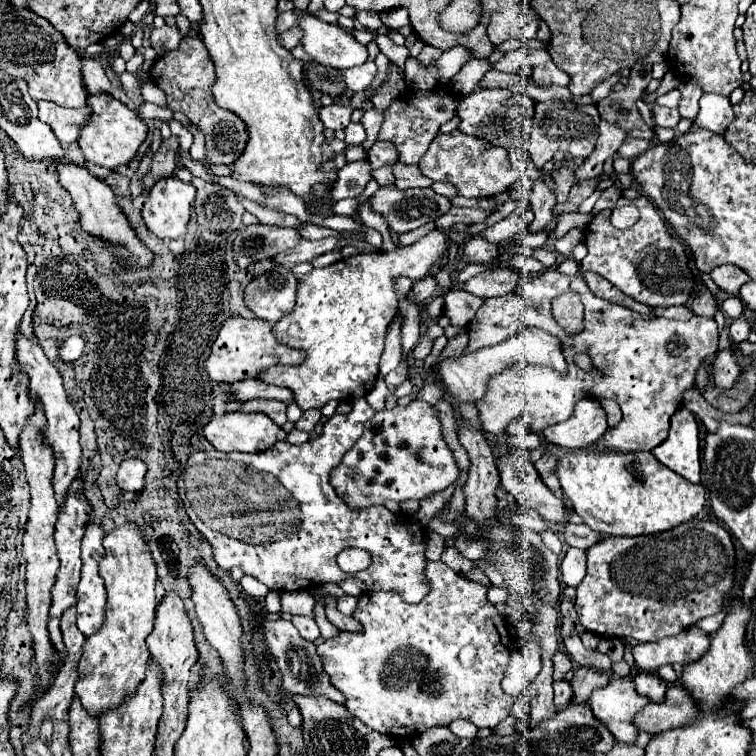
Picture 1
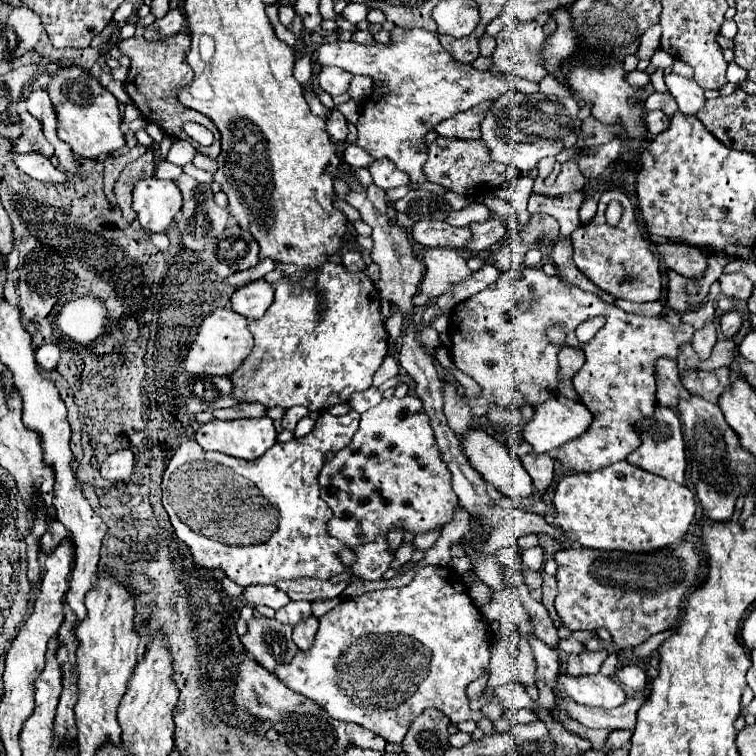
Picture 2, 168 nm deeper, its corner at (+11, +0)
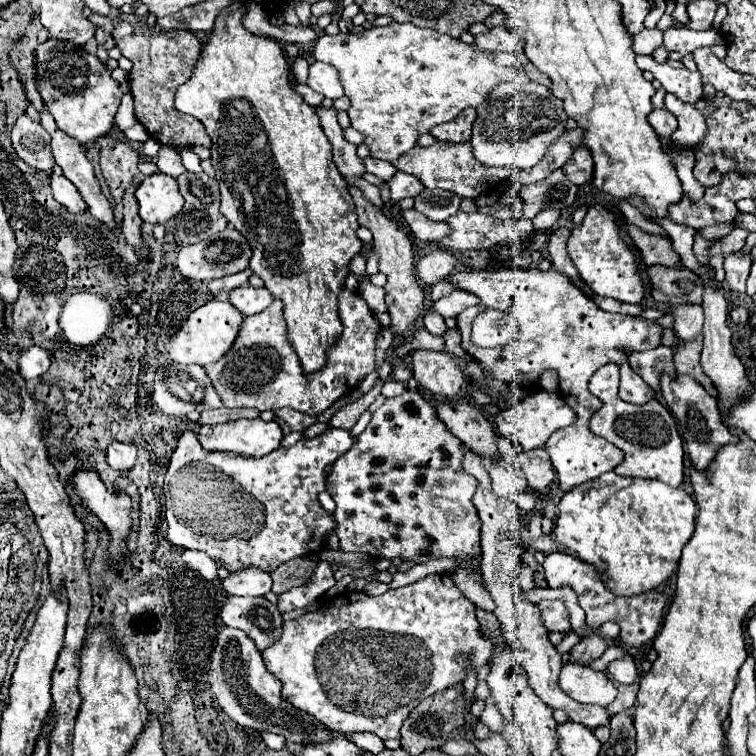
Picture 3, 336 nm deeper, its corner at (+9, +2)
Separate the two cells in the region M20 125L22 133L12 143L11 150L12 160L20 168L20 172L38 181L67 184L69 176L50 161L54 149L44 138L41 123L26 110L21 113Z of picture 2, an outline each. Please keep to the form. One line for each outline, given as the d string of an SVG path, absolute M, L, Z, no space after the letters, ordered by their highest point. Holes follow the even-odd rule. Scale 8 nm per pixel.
M28 110L22 111L21 135L12 143L12 149L17 154L39 153L40 156L50 159L54 155L52 145L44 138L42 125L35 117L32 117Z
M12 149L11 154L20 172L26 173L33 179L57 185L67 184L69 176L59 167L52 165L50 159L40 156L39 153L17 154Z

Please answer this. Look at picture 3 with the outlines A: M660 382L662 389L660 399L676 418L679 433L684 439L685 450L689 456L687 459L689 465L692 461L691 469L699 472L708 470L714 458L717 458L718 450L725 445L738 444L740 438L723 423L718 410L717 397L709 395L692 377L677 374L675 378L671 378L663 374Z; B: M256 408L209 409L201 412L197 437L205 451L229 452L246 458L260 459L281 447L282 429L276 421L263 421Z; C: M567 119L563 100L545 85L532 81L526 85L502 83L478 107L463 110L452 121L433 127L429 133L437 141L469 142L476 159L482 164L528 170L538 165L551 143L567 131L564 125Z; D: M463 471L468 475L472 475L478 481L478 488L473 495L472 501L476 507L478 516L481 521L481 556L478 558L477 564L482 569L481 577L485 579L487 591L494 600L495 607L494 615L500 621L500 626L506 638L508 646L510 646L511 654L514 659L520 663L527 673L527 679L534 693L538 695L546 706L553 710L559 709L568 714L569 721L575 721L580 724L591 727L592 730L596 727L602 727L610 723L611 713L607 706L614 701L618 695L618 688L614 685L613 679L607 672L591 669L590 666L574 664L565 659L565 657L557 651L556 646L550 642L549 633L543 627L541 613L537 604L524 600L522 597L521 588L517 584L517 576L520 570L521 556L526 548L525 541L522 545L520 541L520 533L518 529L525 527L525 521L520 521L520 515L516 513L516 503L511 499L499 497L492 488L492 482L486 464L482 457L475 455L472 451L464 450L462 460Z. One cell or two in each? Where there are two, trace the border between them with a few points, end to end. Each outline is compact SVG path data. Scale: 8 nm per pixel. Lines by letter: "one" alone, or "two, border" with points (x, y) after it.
A: one
B: two, border (259, 416), (227, 420), (215, 424), (205, 423), (199, 426)
C: two, border (476, 108), (472, 125), (469, 141)
D: two, border (566, 660), (561, 666), (558, 676), (561, 690), (579, 702), (600, 704), (606, 707)

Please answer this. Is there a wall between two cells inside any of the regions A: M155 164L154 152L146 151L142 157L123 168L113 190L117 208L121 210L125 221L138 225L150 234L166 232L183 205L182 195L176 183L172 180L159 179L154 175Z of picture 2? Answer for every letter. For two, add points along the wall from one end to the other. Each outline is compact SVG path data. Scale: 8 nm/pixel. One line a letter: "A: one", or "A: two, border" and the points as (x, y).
A: two, border (155, 176), (141, 178), (131, 189), (131, 206), (135, 213), (136, 224)

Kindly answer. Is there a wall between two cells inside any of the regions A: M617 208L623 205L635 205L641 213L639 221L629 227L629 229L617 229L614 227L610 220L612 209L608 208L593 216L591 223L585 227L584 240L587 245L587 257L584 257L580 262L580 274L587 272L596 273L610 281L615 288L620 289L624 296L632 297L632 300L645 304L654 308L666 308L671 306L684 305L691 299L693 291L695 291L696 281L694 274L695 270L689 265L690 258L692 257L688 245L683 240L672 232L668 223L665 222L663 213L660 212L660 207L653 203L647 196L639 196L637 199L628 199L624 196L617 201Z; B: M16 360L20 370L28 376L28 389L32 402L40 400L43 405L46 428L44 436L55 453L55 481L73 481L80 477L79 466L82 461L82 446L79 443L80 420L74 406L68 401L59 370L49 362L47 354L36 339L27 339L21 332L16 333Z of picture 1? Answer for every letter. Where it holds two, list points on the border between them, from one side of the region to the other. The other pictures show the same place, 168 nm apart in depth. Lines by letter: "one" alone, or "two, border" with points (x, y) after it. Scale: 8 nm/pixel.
A: one
B: one

